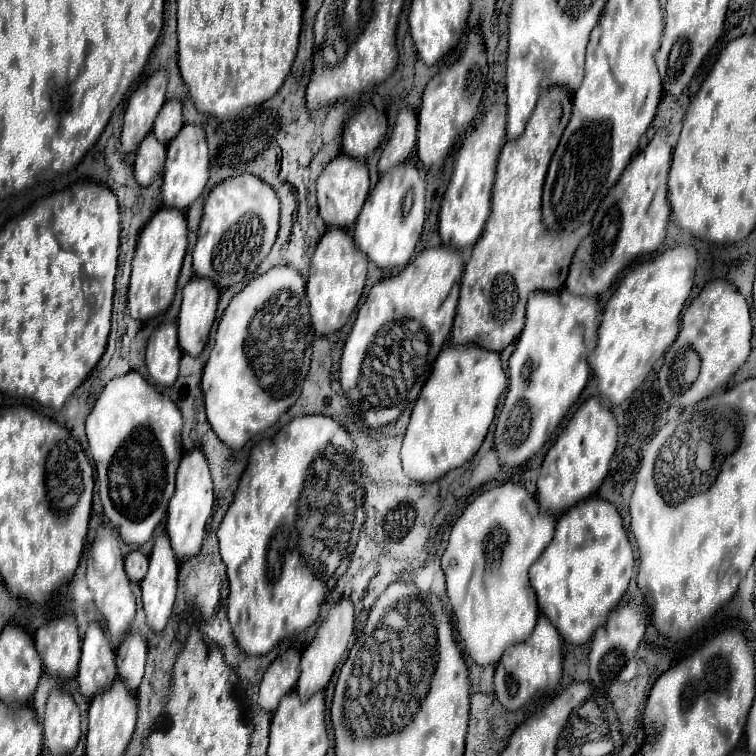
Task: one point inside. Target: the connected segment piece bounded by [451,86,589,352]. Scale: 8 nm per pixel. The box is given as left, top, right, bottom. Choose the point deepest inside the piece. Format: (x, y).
(517, 255)

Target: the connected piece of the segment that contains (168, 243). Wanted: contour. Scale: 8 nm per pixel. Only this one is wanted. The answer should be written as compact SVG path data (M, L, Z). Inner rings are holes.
M161 208L141 230L133 256L133 272L129 284L129 314L135 320L151 320L167 312L173 304L177 278L187 250L187 218L177 208Z

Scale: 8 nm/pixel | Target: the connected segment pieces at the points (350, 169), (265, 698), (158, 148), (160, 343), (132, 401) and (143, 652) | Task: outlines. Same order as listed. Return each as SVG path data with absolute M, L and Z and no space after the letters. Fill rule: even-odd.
M339 154L317 180L317 202L319 214L327 226L333 228L351 228L369 196L369 170L363 160L353 160L351 156Z
M291 648L283 656L279 656L263 674L259 688L259 706L265 712L275 712L281 698L289 694L299 680L299 650Z
M149 134L137 148L135 158L135 180L141 186L149 186L165 166L167 146L161 144L153 134Z
M161 324L147 344L147 370L149 376L161 386L173 386L179 372L183 352L177 342L177 324Z
M133 370L121 378L113 378L97 398L91 414L87 416L89 452L97 468L103 510L105 516L117 526L121 538L127 544L145 544L167 514L167 504L175 490L175 472L183 456L181 428L183 416L177 404L159 394L139 372Z
M131 632L116 651L119 678L127 684L127 688L133 694L137 692L143 672L145 672L145 658L147 658L147 642L137 632Z

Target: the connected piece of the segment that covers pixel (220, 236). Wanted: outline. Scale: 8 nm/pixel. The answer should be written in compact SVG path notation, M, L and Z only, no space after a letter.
M241 174L219 182L205 200L205 234L193 248L193 270L219 288L241 282L269 254L279 230L279 198L275 190L253 174Z

